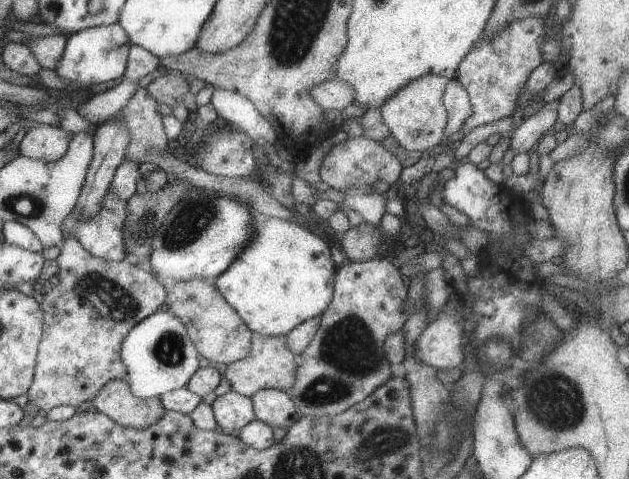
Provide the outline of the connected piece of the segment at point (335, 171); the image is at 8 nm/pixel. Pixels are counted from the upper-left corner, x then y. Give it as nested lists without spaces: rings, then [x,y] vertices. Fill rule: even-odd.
[[[356,136],[333,146],[324,156],[320,176],[324,184],[338,190],[348,190],[352,184],[371,184],[386,180],[393,185],[399,181],[404,167],[398,157],[392,154],[381,142]]]

